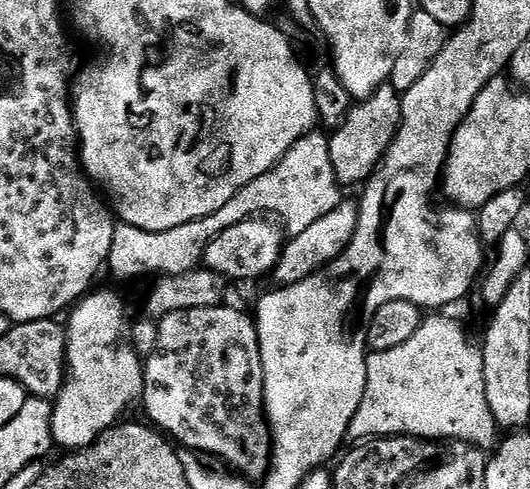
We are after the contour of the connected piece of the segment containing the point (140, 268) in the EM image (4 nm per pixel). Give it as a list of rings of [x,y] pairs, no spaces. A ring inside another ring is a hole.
[[[313,132],[298,139],[290,148],[290,152],[282,156],[282,160],[273,170],[243,186],[237,194],[230,196],[230,200],[226,200],[226,204],[222,204],[222,208],[218,208],[218,212],[210,216],[199,218],[190,224],[182,224],[178,228],[170,228],[166,232],[146,232],[133,226],[117,225],[107,269],[113,270],[120,278],[148,278],[151,274],[177,278],[183,274],[189,274],[191,270],[201,265],[204,250],[219,234],[226,232],[226,228],[234,228],[236,224],[242,224],[246,219],[257,216],[271,216],[289,235],[306,232],[310,224],[322,220],[322,216],[326,216],[328,212],[334,212],[334,208],[338,208],[342,200],[342,194],[340,194],[342,187],[340,181],[334,176],[334,164],[330,164],[328,139],[329,135],[324,132]]]

